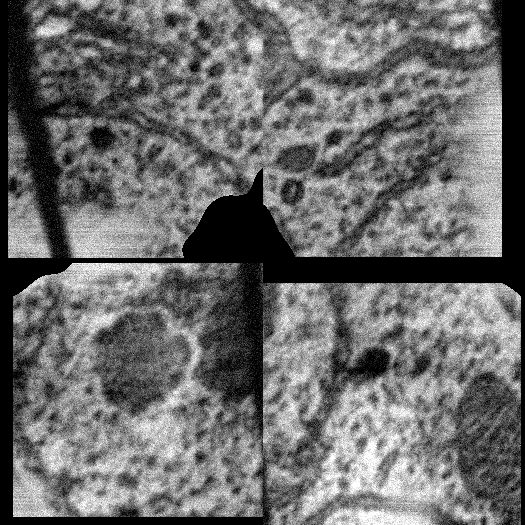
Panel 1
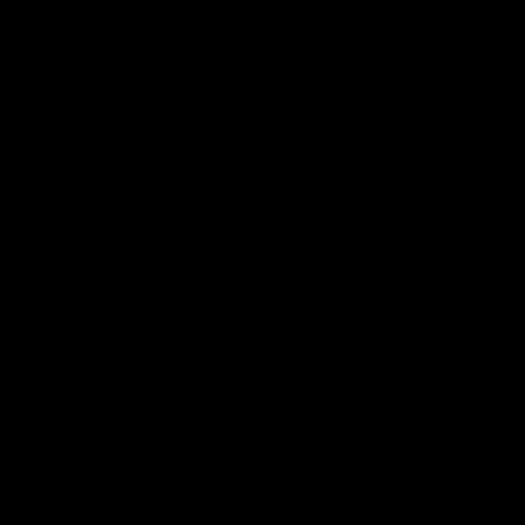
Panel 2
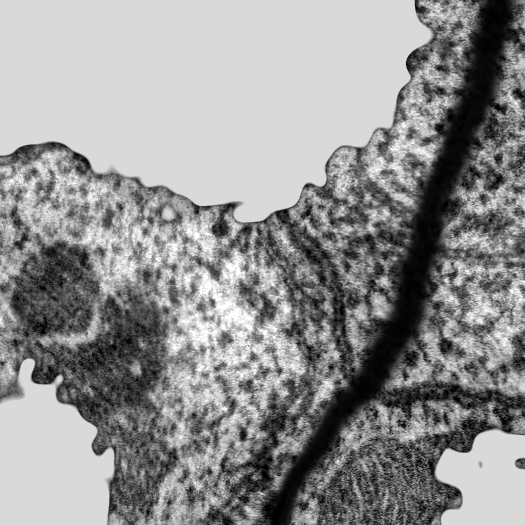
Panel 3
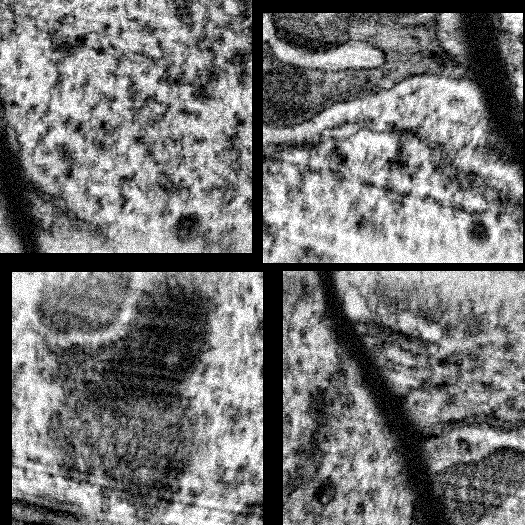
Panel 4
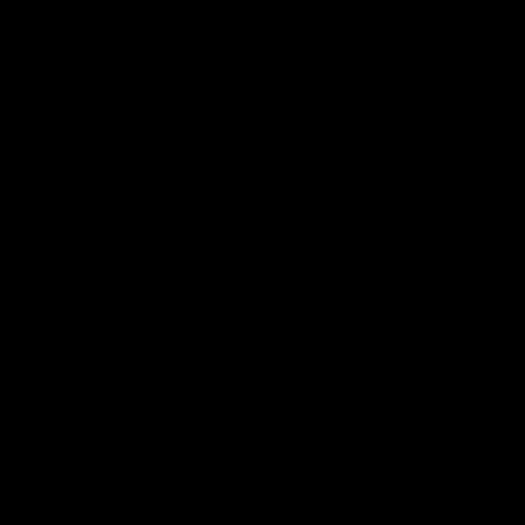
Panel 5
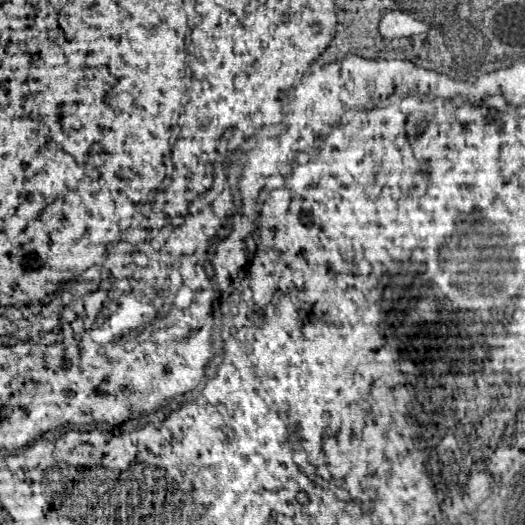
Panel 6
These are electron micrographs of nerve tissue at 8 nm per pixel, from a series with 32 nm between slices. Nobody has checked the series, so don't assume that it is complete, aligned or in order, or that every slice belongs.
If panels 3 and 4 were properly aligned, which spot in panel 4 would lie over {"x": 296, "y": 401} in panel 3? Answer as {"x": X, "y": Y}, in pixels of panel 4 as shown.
{"x": 330, "y": 384}

